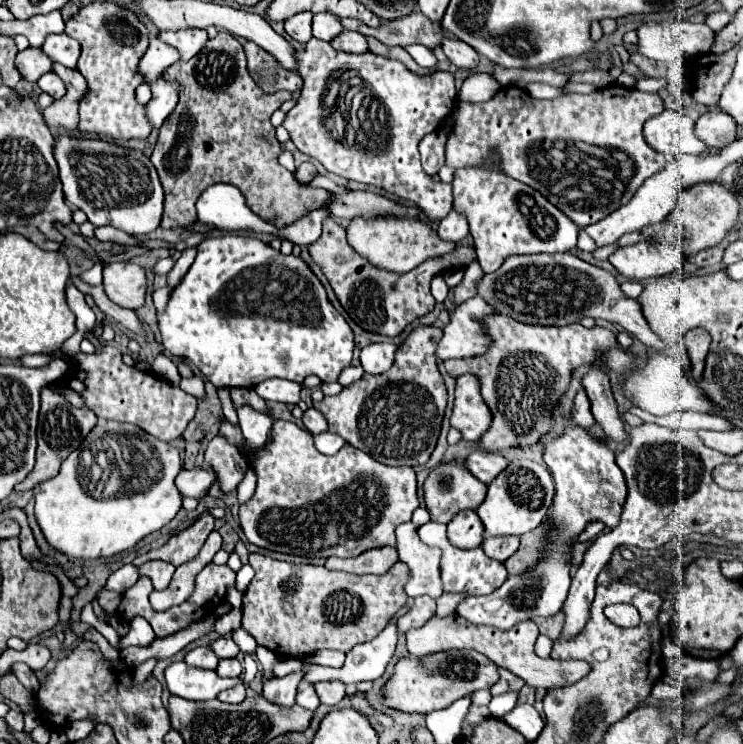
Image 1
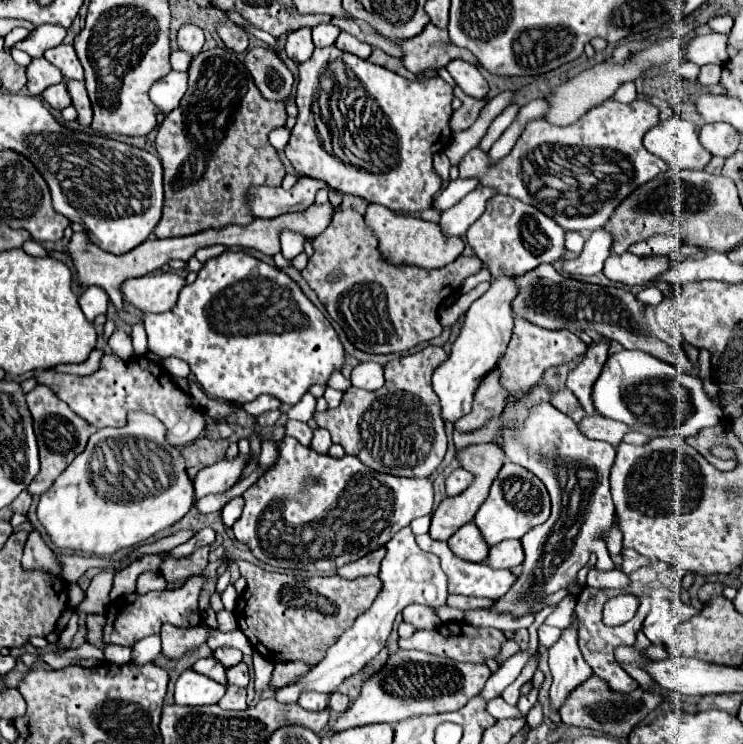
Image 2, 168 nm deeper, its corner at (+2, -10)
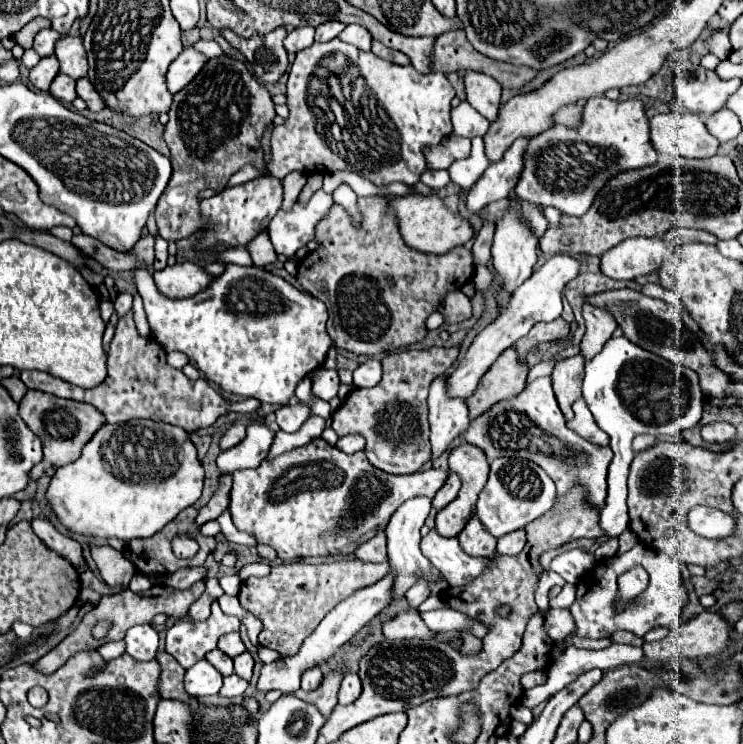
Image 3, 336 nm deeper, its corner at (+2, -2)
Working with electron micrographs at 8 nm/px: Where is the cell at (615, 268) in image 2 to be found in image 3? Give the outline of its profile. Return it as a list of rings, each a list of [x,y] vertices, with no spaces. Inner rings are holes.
[[[628,238],[602,254],[600,270],[614,280],[634,280],[658,272],[666,256],[662,238]]]

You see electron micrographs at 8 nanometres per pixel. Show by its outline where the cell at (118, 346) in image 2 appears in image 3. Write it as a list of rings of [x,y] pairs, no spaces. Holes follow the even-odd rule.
[[[124,292],[124,294],[120,294],[118,296],[118,300],[116,300],[116,314],[118,314],[118,318],[122,318],[122,316],[126,316],[130,310],[132,310],[132,294],[128,294],[128,292]]]

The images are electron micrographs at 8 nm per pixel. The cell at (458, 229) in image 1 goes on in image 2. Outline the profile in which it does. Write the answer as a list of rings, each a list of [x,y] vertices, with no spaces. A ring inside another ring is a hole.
[[[476,188],[470,194],[466,194],[456,206],[452,206],[450,210],[442,212],[442,220],[440,220],[440,228],[446,236],[460,236],[464,238],[468,226],[472,222],[476,222],[484,210],[486,210],[486,202],[496,196],[498,192],[494,188]]]

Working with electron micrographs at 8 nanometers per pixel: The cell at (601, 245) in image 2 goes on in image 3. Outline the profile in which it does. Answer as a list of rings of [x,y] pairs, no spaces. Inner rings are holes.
[[[554,254],[538,272],[534,272],[512,296],[512,302],[508,304],[506,312],[500,314],[492,324],[488,324],[470,344],[466,356],[458,364],[458,368],[450,376],[450,394],[454,396],[470,396],[482,374],[490,368],[490,364],[506,350],[510,348],[518,338],[526,336],[532,324],[536,322],[550,322],[556,320],[562,314],[562,292],[564,286],[578,276],[580,272],[580,260],[576,256],[568,254]]]

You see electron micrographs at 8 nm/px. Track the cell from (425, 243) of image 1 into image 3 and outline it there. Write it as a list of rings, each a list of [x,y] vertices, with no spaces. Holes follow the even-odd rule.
[[[392,196],[388,200],[388,208],[398,218],[398,228],[404,242],[424,254],[446,254],[474,236],[468,220],[456,212],[450,212],[438,196]]]

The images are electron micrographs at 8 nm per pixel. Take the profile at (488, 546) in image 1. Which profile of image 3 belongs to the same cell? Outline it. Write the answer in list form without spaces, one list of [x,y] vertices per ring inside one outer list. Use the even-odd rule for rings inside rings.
[[[520,530],[520,532],[510,532],[508,536],[502,536],[498,538],[498,546],[496,546],[496,552],[498,554],[520,554],[524,550],[524,544],[526,544],[526,532]]]

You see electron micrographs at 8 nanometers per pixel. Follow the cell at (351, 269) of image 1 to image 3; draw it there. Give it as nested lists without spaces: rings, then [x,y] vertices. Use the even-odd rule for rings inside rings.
[[[358,198],[358,210],[362,216],[360,224],[354,224],[352,216],[338,204],[316,224],[318,248],[298,262],[298,282],[300,286],[322,300],[328,308],[328,334],[332,336],[336,348],[344,348],[354,354],[374,356],[380,352],[402,350],[414,342],[424,340],[428,334],[426,318],[442,304],[445,295],[452,290],[461,289],[474,274],[472,252],[464,246],[456,246],[452,252],[443,255],[420,254],[408,248],[398,232],[394,214],[386,208],[388,198]]]

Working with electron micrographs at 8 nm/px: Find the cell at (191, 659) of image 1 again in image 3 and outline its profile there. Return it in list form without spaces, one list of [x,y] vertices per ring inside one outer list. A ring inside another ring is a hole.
[[[218,648],[212,650],[212,652],[208,652],[208,654],[206,654],[206,660],[208,660],[222,676],[230,676],[230,674],[234,672],[234,668],[232,668],[232,658],[226,656],[224,652],[220,652]]]

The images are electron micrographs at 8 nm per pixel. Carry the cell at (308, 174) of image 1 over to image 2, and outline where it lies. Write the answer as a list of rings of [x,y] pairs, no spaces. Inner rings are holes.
[[[302,176],[290,190],[256,186],[246,192],[246,198],[254,218],[276,218],[288,212],[304,212],[322,188],[328,188],[322,180]]]

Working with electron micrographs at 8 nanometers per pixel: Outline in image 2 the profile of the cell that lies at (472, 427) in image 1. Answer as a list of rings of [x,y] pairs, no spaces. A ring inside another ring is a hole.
[[[494,368],[480,384],[480,388],[474,394],[474,408],[470,414],[466,414],[462,420],[456,422],[456,430],[462,432],[474,432],[480,426],[484,426],[490,418],[500,416],[508,400],[506,388],[500,384],[500,370]]]

